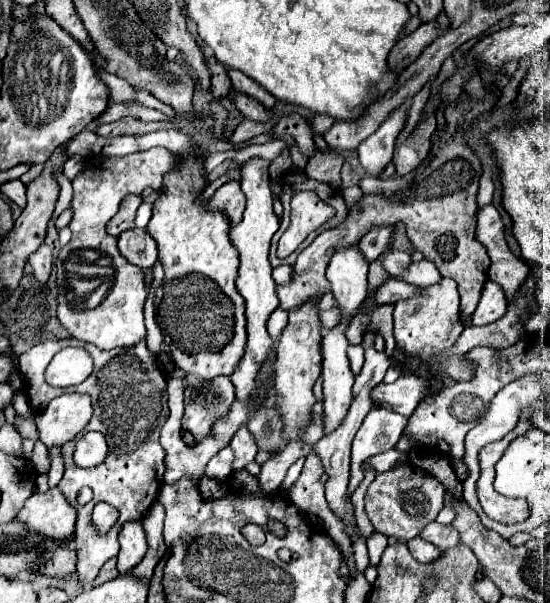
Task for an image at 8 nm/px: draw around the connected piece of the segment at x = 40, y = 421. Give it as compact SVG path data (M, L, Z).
M62 394L36 416L40 440L48 450L74 440L92 418L92 402L86 394Z

